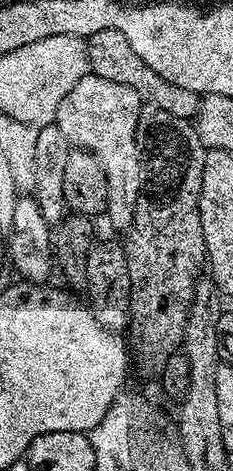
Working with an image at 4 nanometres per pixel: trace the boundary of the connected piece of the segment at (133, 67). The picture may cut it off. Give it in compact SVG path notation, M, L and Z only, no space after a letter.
M99 30L87 37L87 58L89 72L97 76L105 84L118 84L126 88L134 97L140 98L148 107L167 110L167 114L175 114L175 118L192 121L201 105L201 96L191 90L183 90L183 86L175 86L163 78L163 74L155 74L139 54L127 42L127 34L119 30Z

